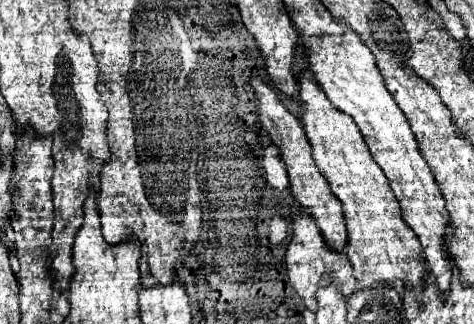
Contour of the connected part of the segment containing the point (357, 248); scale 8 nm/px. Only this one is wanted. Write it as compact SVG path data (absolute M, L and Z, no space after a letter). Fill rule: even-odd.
M296 29L294 79L298 83L298 99L302 105L300 121L312 145L312 157L320 173L330 183L332 193L342 201L348 229L348 259L354 265L354 277L358 279L360 287L368 287L374 281L384 281L390 285L394 285L394 281L402 281L404 287L414 289L420 297L424 277L424 253L420 241L416 233L406 227L400 215L400 203L394 197L386 175L372 159L354 119L350 119L350 115L344 111L340 113L340 109L334 109L324 95L324 89L316 83L306 51L308 49L302 43L302 35ZM356 261L362 263L362 271Z

